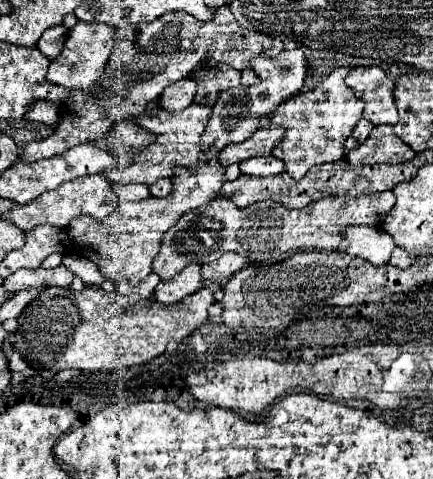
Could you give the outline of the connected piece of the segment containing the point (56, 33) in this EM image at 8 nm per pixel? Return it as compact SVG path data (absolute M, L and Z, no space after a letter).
M56 25L56 27L46 29L46 31L42 33L42 37L38 39L38 49L40 49L48 59L54 59L54 57L62 51L66 33L68 33L68 29L66 29L64 25Z

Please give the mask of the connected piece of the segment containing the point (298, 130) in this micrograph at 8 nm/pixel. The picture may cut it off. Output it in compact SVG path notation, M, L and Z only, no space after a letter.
M338 67L316 89L294 95L272 113L270 121L286 129L282 143L274 147L272 155L286 163L286 173L290 173L294 179L302 179L310 167L338 161L346 153L342 143L352 133L364 109L364 103L360 103L356 95L352 95L352 89L346 87L346 75L348 67Z

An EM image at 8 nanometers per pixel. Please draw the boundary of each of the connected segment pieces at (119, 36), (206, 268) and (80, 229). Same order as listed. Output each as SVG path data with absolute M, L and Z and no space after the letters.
M228 5L216 7L212 11L214 17L204 23L192 19L192 15L188 13L170 11L168 15L154 19L152 23L128 23L124 27L116 27L114 53L106 65L108 67L106 75L100 81L102 93L90 95L82 91L72 91L72 97L60 109L60 123L54 135L50 135L46 141L40 143L28 143L22 149L20 159L38 161L44 157L60 155L70 147L102 139L102 135L106 135L110 125L142 113L150 101L158 99L158 95L168 85L188 75L208 53L212 53L210 57L242 71L248 67L254 55L264 53L274 57L284 49L284 43L280 39L272 39L256 31L244 33L244 29L230 13Z
M226 252L220 259L202 265L202 277L205 283L216 281L219 278L228 278L243 269L249 260L237 253Z
M208 153L200 157L200 169L196 173L186 171L184 167L176 169L172 183L174 193L168 199L146 199L146 201L134 201L126 203L122 201L120 207L108 215L104 221L96 221L88 215L80 215L68 225L68 233L72 239L72 251L80 257L86 257L94 261L104 277L118 283L122 279L128 279L132 285L140 283L148 273L154 255L158 253L162 235L190 209L202 207L210 199L216 197L222 183L226 181L224 169L218 169L216 153Z

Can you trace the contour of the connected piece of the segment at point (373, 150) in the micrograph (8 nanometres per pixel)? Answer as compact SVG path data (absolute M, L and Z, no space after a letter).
M378 125L372 129L370 137L358 147L348 151L346 159L354 165L374 165L374 163L404 163L412 159L416 151L400 141L388 125Z

